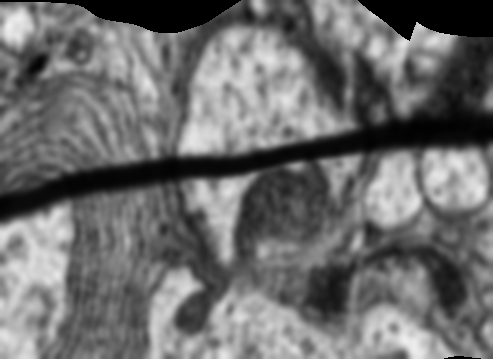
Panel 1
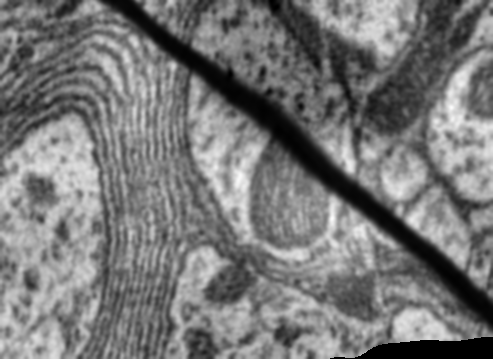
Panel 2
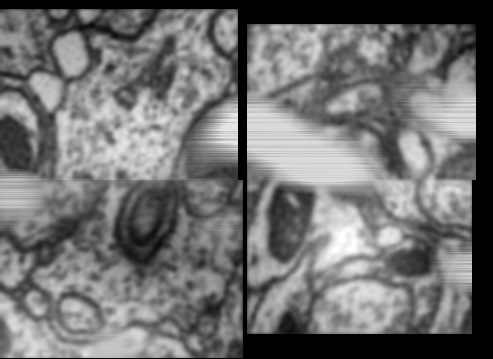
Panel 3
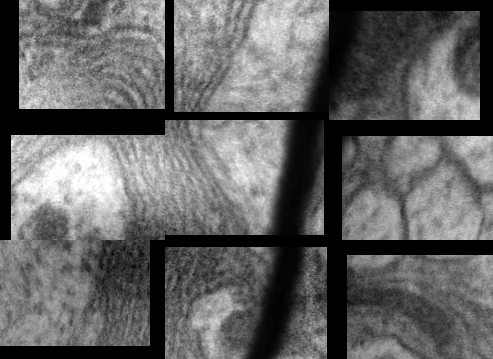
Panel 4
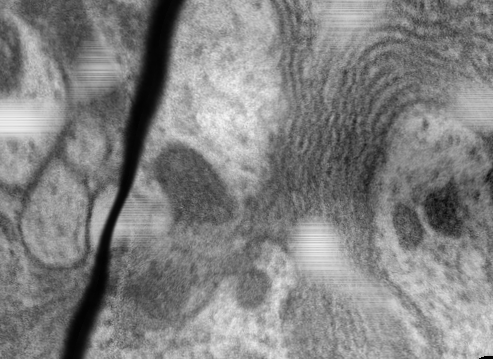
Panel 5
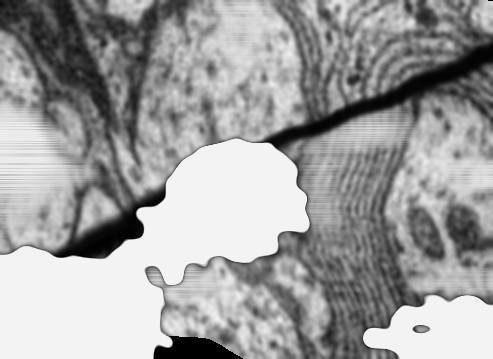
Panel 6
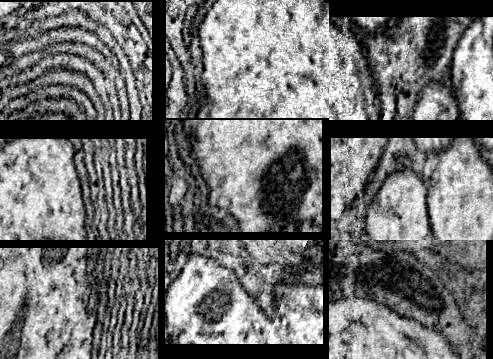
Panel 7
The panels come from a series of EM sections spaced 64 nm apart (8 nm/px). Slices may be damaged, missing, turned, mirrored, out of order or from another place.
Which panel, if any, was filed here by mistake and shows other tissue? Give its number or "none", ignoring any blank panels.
3

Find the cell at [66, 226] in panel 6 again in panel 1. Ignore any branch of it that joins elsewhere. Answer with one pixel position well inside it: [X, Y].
[454, 175]

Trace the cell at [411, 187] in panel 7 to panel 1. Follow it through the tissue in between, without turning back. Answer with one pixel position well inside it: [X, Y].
[392, 197]

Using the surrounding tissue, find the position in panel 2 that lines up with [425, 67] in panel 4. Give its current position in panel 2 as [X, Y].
[442, 97]

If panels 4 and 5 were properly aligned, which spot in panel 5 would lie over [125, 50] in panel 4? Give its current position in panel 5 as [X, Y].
[392, 49]

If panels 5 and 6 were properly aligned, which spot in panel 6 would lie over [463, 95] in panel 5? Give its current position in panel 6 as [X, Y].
[478, 89]

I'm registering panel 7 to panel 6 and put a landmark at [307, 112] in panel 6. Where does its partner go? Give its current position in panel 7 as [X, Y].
[198, 84]

